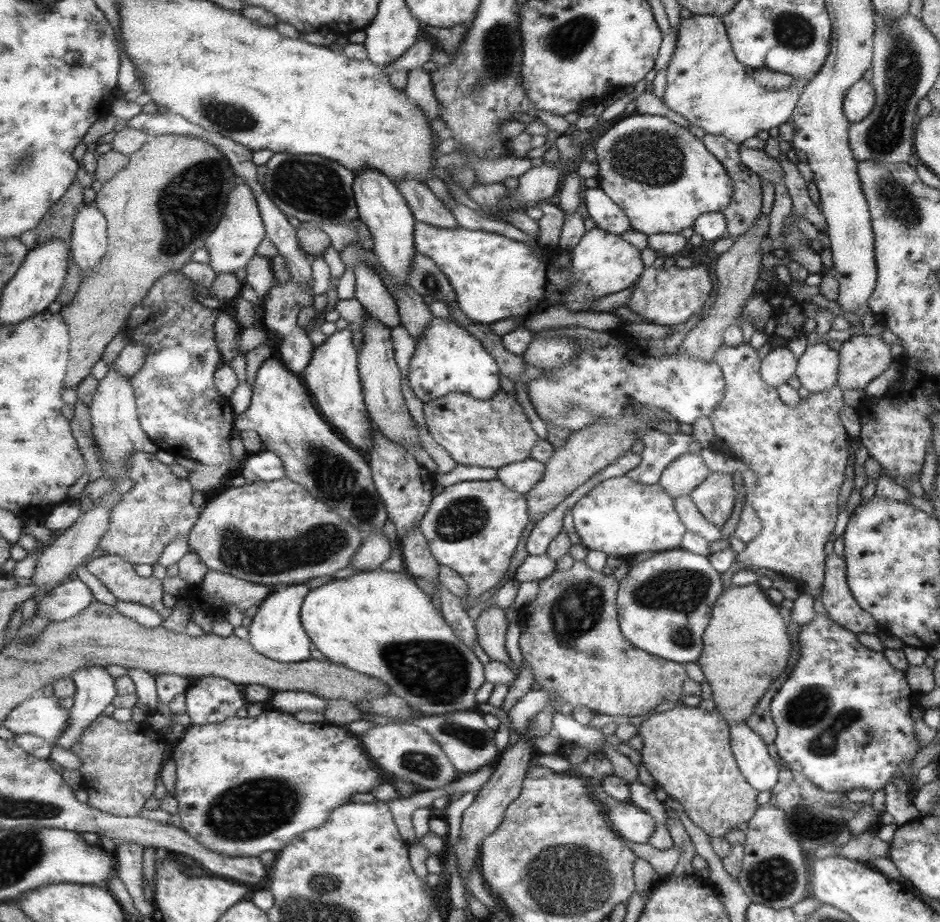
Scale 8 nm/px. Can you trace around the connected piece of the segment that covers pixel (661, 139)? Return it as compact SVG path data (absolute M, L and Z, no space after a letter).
M636 114L611 124L612 128L594 146L598 187L625 214L630 228L646 235L679 233L683 228L693 226L700 215L721 213L734 194L731 178L722 162L705 150L700 140L678 125L663 116Z

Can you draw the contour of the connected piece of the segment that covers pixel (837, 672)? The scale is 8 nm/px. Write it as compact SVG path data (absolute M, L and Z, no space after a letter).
M814 614L812 620L800 627L799 632L799 659L791 671L788 678L780 680L776 688L770 693L772 696L770 702L770 716L776 728L776 737L774 738L774 745L776 752L786 766L794 772L804 774L809 782L825 792L842 792L846 794L847 791L853 788L864 788L865 790L872 790L873 792L879 788L884 789L885 785L893 779L893 777L901 777L907 784L914 782L913 778L909 778L909 767L913 763L915 753L919 751L919 743L916 735L913 734L913 724L909 718L911 712L911 703L909 703L909 694L911 690L907 688L909 682L905 682L905 674L901 674L901 670L897 672L895 668L891 668L887 664L887 660L881 656L880 651L867 650L865 646L861 646L855 638L855 634L849 629L842 628L831 621L830 618L821 616L821 614Z

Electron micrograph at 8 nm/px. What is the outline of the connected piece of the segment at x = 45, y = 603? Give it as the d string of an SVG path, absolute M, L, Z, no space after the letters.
M67 581L36 604L37 616L52 620L52 623L64 622L78 616L93 601L93 592L85 582Z

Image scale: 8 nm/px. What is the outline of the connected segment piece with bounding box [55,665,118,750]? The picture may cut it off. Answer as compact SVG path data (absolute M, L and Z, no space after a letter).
M93 665L77 671L72 678L76 683L76 700L71 710L69 726L61 732L55 745L73 750L87 727L105 712L118 695L116 679L104 666Z

